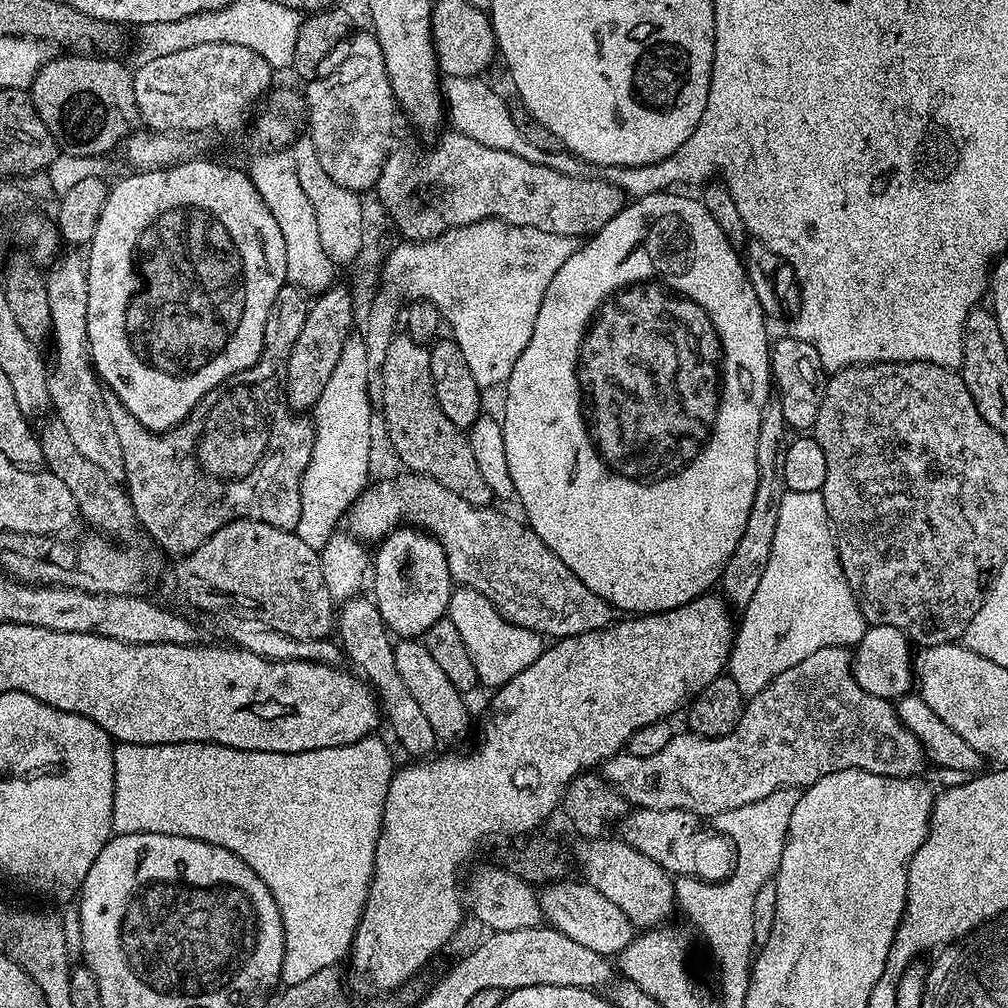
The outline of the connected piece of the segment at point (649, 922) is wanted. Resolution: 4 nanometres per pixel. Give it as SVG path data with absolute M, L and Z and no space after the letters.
M584 838L579 843L574 860L575 863L577 860L584 864L583 879L606 894L606 898L610 898L610 902L614 902L614 906L618 906L618 910L622 910L637 929L659 929L663 925L660 923L670 919L672 911L677 911L673 877L662 866L658 866L658 862L646 858L619 838Z

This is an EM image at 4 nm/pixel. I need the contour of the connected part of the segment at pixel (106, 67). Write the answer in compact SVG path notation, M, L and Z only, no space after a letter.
M64 54L68 56L60 56L57 58L50 58L43 64L38 70L38 74L30 85L30 93L35 110L38 112L39 118L42 118L42 122L46 124L47 130L50 130L50 134L56 139L57 146L61 153L66 154L69 152L72 156L100 156L103 152L108 152L111 148L119 149L123 145L124 141L137 131L138 125L141 123L140 111L138 106L134 102L134 82L132 81L133 73L128 72L126 65L120 61L120 58L109 58L99 54Z

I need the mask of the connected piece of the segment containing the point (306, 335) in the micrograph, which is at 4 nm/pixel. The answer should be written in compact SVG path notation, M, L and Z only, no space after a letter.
M340 282L333 283L309 303L306 322L302 322L298 342L294 342L294 350L290 350L290 362L286 362L284 389L293 413L304 414L315 409L322 390L326 390L326 382L330 382L330 374L334 374L334 366L338 366L342 346L353 331L351 328L352 296Z

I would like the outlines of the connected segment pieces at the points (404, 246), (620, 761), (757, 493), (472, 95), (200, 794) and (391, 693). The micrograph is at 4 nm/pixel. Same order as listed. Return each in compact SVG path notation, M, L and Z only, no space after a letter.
M479 220L473 224L467 224L461 228L451 228L446 230L435 240L425 240L423 242L399 242L394 243L387 249L387 255L384 258L382 269L382 280L384 278L384 288L380 288L376 292L376 297L372 300L372 306L368 310L368 329L362 332L364 341L366 342L366 358L368 359L368 397L372 399L373 405L382 405L382 374L379 372L382 362L386 362L386 346L392 340L394 329L398 324L398 308L396 312L396 303L399 300L407 301L409 298L423 298L438 302L441 317L452 327L450 332L451 339L458 342L458 346L462 346L462 354L466 354L466 363L470 365L471 372L474 373L474 382L478 382L481 390L488 388L496 388L507 385L510 374L514 370L514 362L518 362L518 358L522 358L522 350L526 350L526 342L530 342L530 334L534 334L534 318L538 318L538 309L542 307L542 298L546 298L546 286L550 286L554 274L558 274L559 268L566 263L566 258L570 258L570 254L574 254L581 245L581 241L574 236L555 236L554 234L546 234L537 228L523 228L517 224L507 224L504 220Z
M826 646L815 654L810 654L810 658L806 658L806 662L802 662L798 666L790 666L790 670L778 674L778 678L771 680L758 695L751 697L744 705L744 713L740 715L738 726L734 726L734 730L730 734L719 736L713 740L709 740L706 736L695 734L687 734L688 736L676 734L673 735L670 742L666 742L666 747L663 750L658 750L658 754L650 754L650 758L638 758L625 750L604 761L602 775L613 788L618 789L620 795L628 801L629 805L636 808L686 810L705 818L714 818L726 810L738 810L738 806L746 806L747 804L758 802L762 798L774 794L779 788L803 790L809 784L818 782L818 778L822 778L826 774L841 772L842 770L854 770L857 768L863 772L878 774L879 776L920 776L923 773L924 764L926 765L926 757L919 738L900 721L900 716L896 713L893 701L878 698L874 694L862 690L862 686L858 686L856 676L852 672L852 657L853 653L847 647Z
M776 396L771 397L763 407L762 422L758 430L758 490L754 490L754 506L750 506L750 518L746 518L746 530L742 530L742 538L738 538L738 546L734 546L734 554L730 554L730 562L726 562L720 575L719 587L724 588L723 599L736 610L744 609L754 598L754 590L758 590L758 582L762 582L762 574L766 574L766 566L774 550L774 530L778 530L778 510L782 507L782 498L786 491L784 467L789 443L790 429L786 418L782 416L780 399Z
M471 76L445 79L442 84L442 95L446 105L446 116L455 131L466 134L466 138L474 138L474 142L482 142L482 146L490 146L494 150L506 150L510 154L518 154L526 158L526 162L534 162L542 166L550 166L550 170L558 170L558 174L577 175L578 161L571 152L547 152L538 150L514 126L514 118L510 118L508 100L500 97L483 79Z
M379 735L364 736L358 742L353 744L343 744L342 746L330 746L329 748L319 748L318 750L306 750L305 752L243 752L237 748L227 748L221 744L205 744L203 742L185 742L183 744L122 744L117 743L112 750L114 758L114 806L112 807L112 830L116 834L170 834L171 836L181 836L182 838L194 838L202 842L210 842L214 846L222 846L226 850L230 850L235 856L240 856L242 862L246 862L246 866L250 866L250 870L254 870L254 874L258 874L258 878L262 878L262 882L266 882L266 886L270 890L270 894L274 898L274 902L280 907L280 917L282 918L282 926L284 927L284 957L282 958L282 970L280 971L280 979L285 985L297 984L298 982L306 982L306 978L310 978L310 974L318 974L318 970L326 970L333 966L339 965L349 955L352 939L356 933L356 928L360 925L360 915L364 909L364 903L368 897L368 891L372 885L372 871L374 870L374 858L376 857L376 843L380 837L380 827L384 821L384 799L388 793L388 787L392 781L392 773L394 771L394 763L392 764L392 752L388 749L388 744L384 740L379 740Z
M355 596L349 598L341 605L341 612L336 616L336 634L345 657L358 668L367 683L376 689L377 699L383 705L386 713L386 722L398 740L399 744L412 756L412 758L429 757L438 746L433 727L426 719L426 714L419 708L418 702L411 697L410 690L402 681L398 673L397 663L394 662L393 650L395 648L391 633L385 626L381 612L373 599Z

